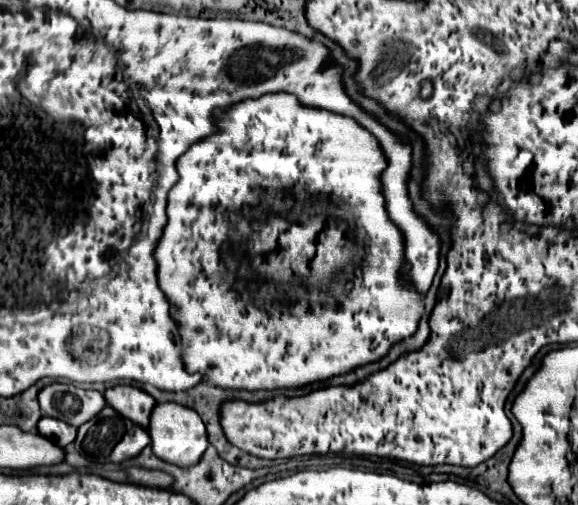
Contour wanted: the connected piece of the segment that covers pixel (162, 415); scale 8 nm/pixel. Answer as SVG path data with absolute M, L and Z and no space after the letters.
M158 403L150 415L148 433L152 439L150 447L152 447L154 455L166 463L172 463L178 467L196 465L210 445L208 433L206 433L206 427L204 427L200 415L196 415L196 411L192 411L190 407L184 407L180 403Z

